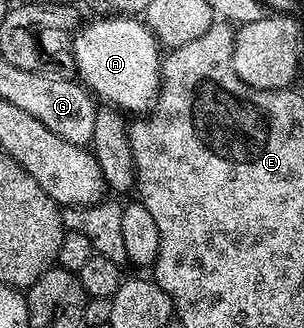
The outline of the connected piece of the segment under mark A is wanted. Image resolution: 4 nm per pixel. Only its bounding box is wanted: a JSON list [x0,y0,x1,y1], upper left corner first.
[74,18,160,112]

